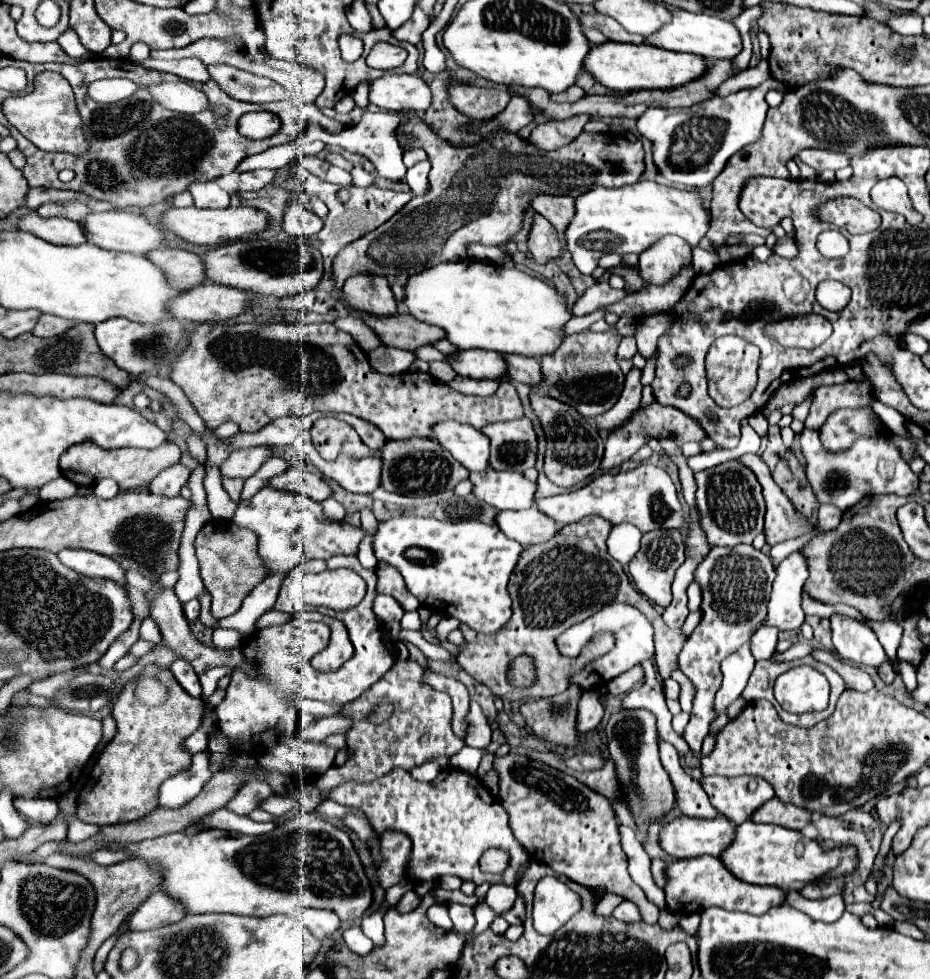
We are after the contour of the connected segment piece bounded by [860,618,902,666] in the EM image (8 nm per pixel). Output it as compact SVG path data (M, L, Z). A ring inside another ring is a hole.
M860 620L860 624L868 626L874 634L878 634L878 640L888 656L888 662L894 666L894 660L896 660L896 648L900 644L900 638L902 638L902 628L900 624L896 624L894 620Z

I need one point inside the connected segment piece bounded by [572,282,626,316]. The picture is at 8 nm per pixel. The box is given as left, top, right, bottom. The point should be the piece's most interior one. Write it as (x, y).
(599, 296)

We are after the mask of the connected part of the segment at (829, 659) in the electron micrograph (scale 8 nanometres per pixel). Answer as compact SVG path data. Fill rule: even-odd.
M816 650L812 656L814 656L816 660L820 660L820 662L824 662L824 664L828 664L830 668L834 668L834 670L844 678L846 688L856 690L856 692L864 692L864 690L872 690L872 688L874 688L872 678L870 678L864 670L860 670L860 668L848 664L848 662L842 662L842 660L838 660L838 658L834 658L830 652L826 652L826 650Z

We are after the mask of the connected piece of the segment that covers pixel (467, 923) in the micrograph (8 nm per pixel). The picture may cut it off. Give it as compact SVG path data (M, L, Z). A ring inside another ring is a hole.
M448 904L448 914L452 918L452 932L458 934L458 936L466 936L474 930L474 914L472 914L472 908L468 908L463 904Z

